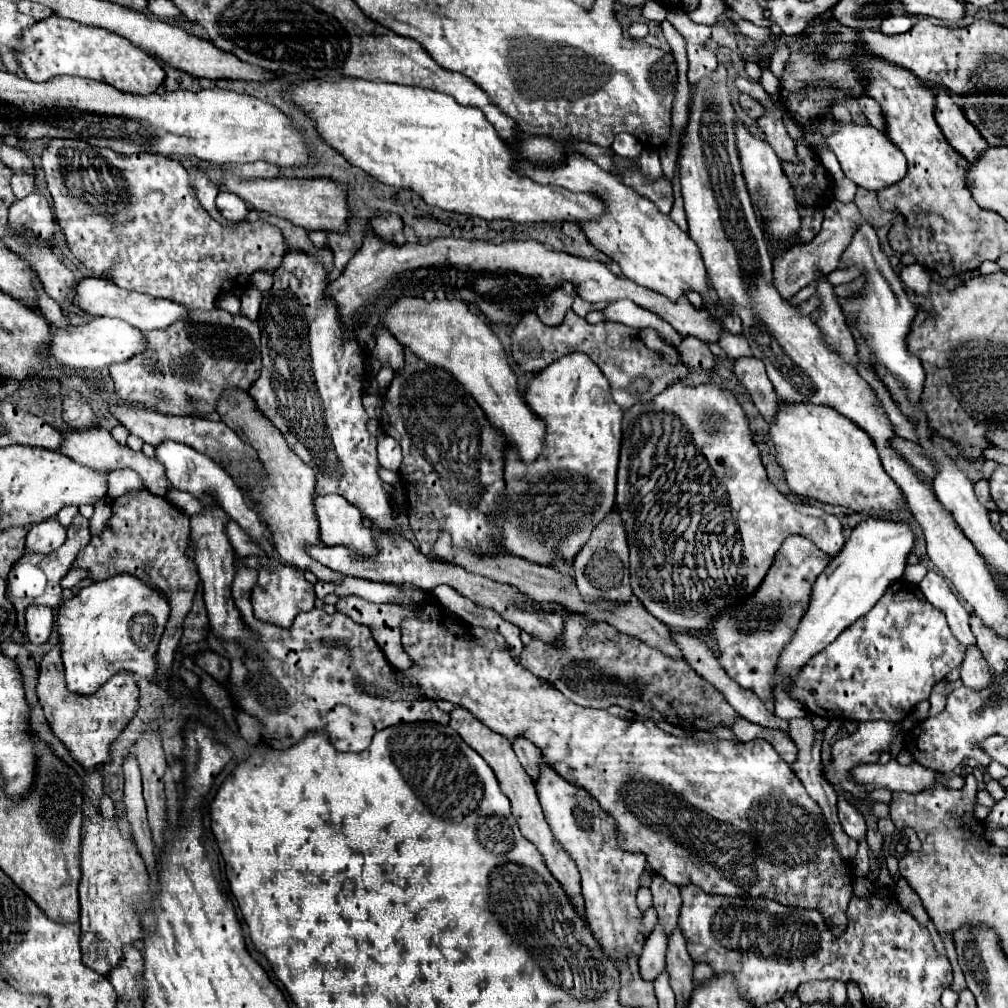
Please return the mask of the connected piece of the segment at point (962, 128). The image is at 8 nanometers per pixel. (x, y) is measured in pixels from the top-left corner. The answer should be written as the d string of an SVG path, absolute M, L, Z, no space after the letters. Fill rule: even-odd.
M945 90L937 92L937 108L935 108L937 124L941 126L949 144L969 162L977 162L977 158L987 150L987 142L981 134L969 124L961 108L945 94Z

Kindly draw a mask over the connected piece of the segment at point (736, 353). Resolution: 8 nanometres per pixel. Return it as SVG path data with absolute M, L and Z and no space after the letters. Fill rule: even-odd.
M723 332L719 338L719 346L731 356L731 358L743 358L743 356L751 356L751 348L747 344L747 340L743 338L743 334L731 334L731 332Z

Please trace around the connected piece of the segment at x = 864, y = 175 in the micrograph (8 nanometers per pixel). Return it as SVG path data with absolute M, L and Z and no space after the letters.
M839 122L837 132L825 138L825 142L835 152L845 176L865 190L877 192L881 188L893 186L907 174L907 158L901 154L901 150L897 150L897 146L893 146L893 142L885 134L881 134L873 126L857 126L853 122L847 122L847 124Z

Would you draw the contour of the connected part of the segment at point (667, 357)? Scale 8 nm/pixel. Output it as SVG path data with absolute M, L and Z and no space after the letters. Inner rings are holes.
M573 310L567 312L565 322L557 328L545 326L537 318L537 314L525 314L523 320L519 320L511 332L511 346L513 346L511 352L513 352L517 366L525 372L541 372L543 368L547 368L551 362L565 356L567 352L587 354L609 380L613 400L623 410L631 408L639 400L651 400L651 396L663 392L667 386L683 380L689 374L689 368L679 360L677 350L665 344L655 330L635 330L635 328L629 328L617 322L589 324L585 318L577 316ZM637 378L649 380L653 390L647 390L642 396L631 394L627 388Z

